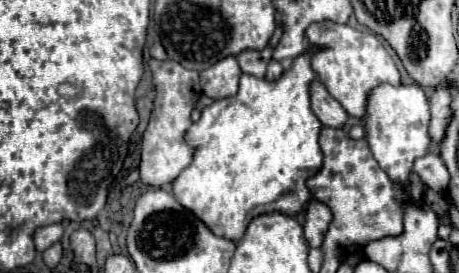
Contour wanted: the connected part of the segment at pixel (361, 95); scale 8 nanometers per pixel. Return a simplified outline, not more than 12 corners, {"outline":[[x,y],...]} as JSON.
{"outline":[[315,22],[313,70],[349,116],[377,84],[401,84],[373,32]]}

